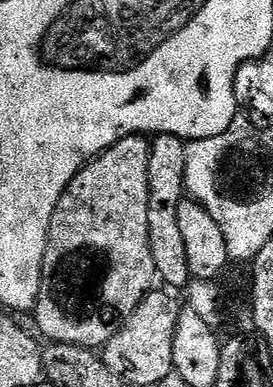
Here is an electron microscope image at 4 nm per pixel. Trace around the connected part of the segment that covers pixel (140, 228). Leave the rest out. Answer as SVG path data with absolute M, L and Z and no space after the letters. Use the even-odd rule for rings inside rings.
M127 137L82 167L66 187L46 243L42 287L36 300L36 325L52 343L99 350L158 281L150 251L149 138Z

